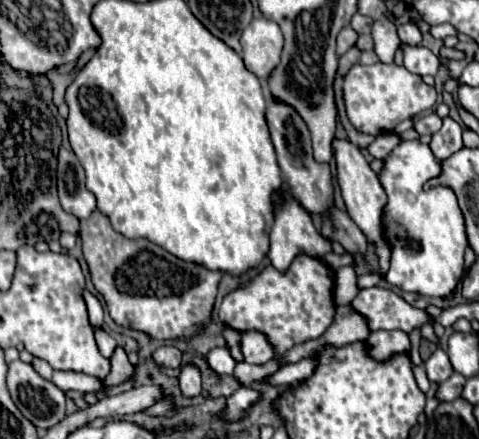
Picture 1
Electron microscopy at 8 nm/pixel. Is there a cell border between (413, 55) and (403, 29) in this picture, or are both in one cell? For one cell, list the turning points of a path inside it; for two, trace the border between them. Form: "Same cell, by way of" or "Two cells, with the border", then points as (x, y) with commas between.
Two cells, with the border (401, 43), (411, 45), (421, 45), (423, 43)

